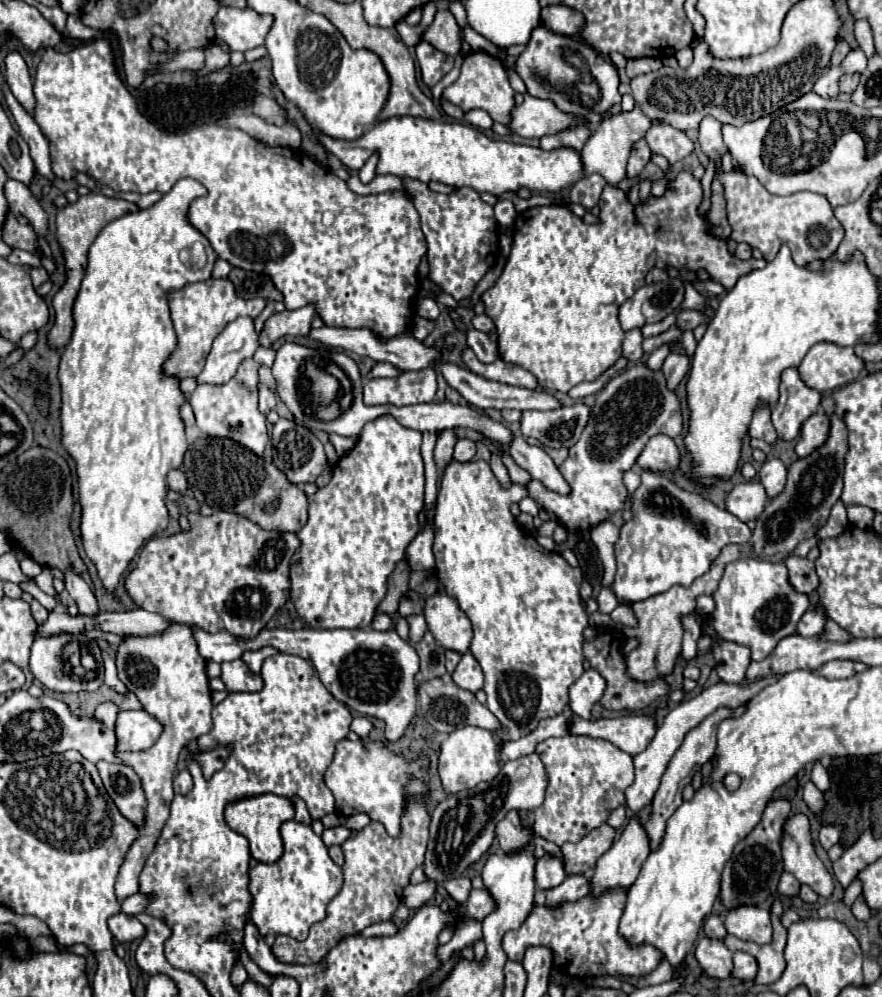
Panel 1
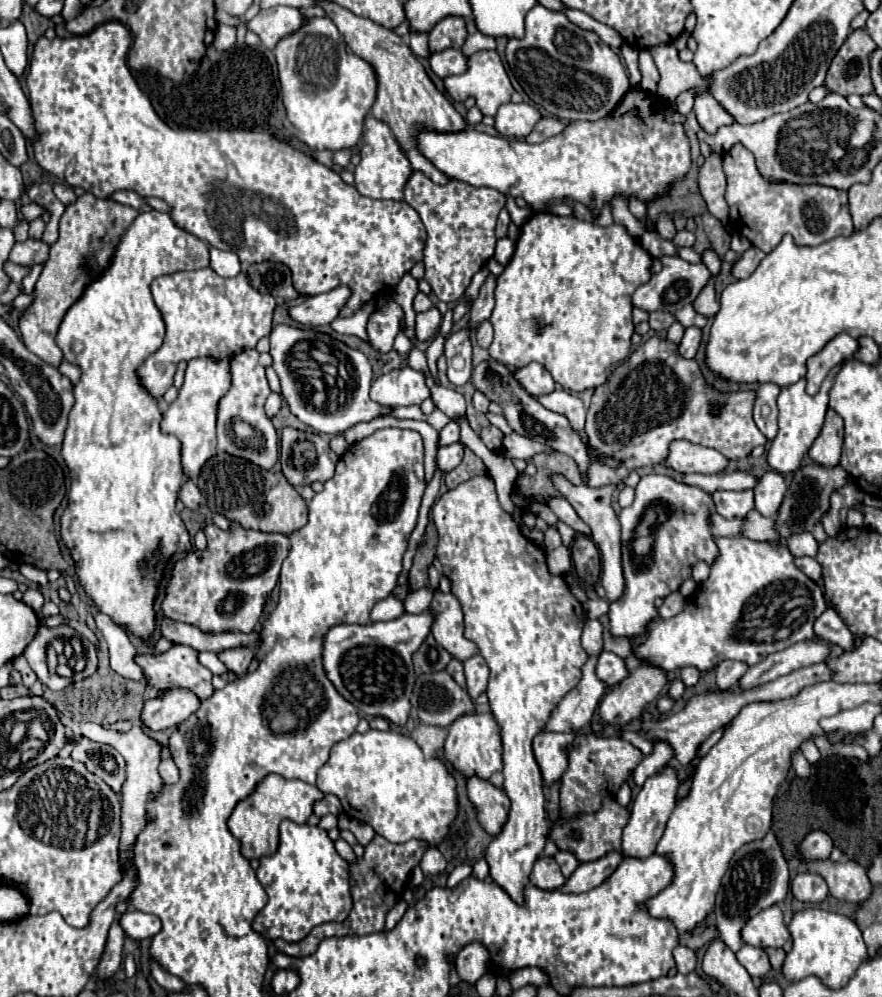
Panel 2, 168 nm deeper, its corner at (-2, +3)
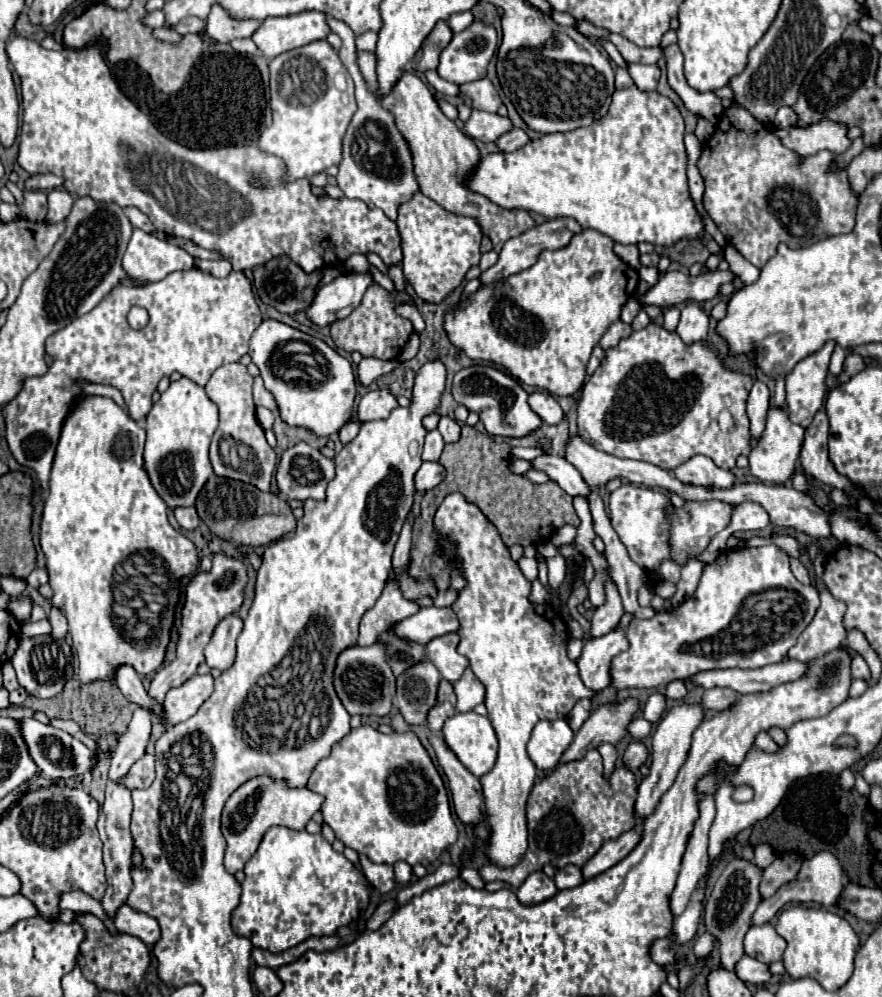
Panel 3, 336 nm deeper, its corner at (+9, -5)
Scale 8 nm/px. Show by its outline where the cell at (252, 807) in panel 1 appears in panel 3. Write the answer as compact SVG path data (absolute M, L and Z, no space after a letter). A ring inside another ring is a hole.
M254 777L240 785L224 805L222 811L222 833L228 843L224 855L224 867L228 873L236 873L244 869L248 859L258 849L264 833L272 825L288 825L288 829L304 829L312 815L322 807L324 797L312 793L310 789L288 789L284 783L272 781L270 777Z

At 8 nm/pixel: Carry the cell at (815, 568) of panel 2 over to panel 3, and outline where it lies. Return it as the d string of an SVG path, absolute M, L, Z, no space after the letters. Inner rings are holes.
M790 559L790 569L792 569L794 577L796 577L800 583L804 583L804 585L810 585L810 583L812 583L810 573L808 573L806 565L804 565L800 559Z

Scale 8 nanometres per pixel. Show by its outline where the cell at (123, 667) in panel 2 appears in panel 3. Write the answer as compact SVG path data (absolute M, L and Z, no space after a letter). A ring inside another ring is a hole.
M118 665L116 671L114 671L112 681L114 681L114 685L122 691L122 695L124 695L128 701L132 701L132 703L136 703L136 705L140 705L140 707L152 709L152 713L158 715L160 721L166 725L166 721L164 721L164 717L162 717L162 707L160 707L152 697L148 697L148 693L146 693L146 689L142 687L142 681L140 681L138 673L134 671L134 667L130 667L130 665Z

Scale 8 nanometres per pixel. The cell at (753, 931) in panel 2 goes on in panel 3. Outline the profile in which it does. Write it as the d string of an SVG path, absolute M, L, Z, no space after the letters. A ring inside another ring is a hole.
M770 923L750 927L744 937L744 953L766 965L770 965L772 961L780 961L784 949L786 941L776 933Z

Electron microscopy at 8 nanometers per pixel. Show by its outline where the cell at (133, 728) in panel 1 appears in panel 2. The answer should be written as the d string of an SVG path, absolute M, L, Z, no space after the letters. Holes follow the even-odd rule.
M171 689L163 699L149 699L143 705L141 719L147 727L163 731L181 725L191 713L199 709L201 701L189 689Z

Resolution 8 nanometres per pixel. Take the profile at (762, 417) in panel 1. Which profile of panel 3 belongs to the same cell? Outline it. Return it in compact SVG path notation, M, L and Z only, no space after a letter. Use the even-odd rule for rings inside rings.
M756 381L750 397L748 397L748 419L750 419L750 435L752 439L760 441L764 427L766 427L766 411L770 407L770 393L762 381Z

